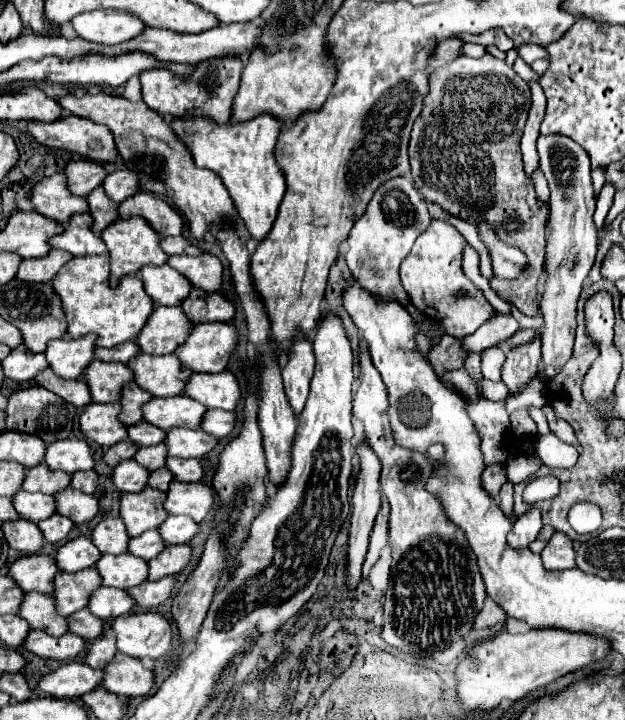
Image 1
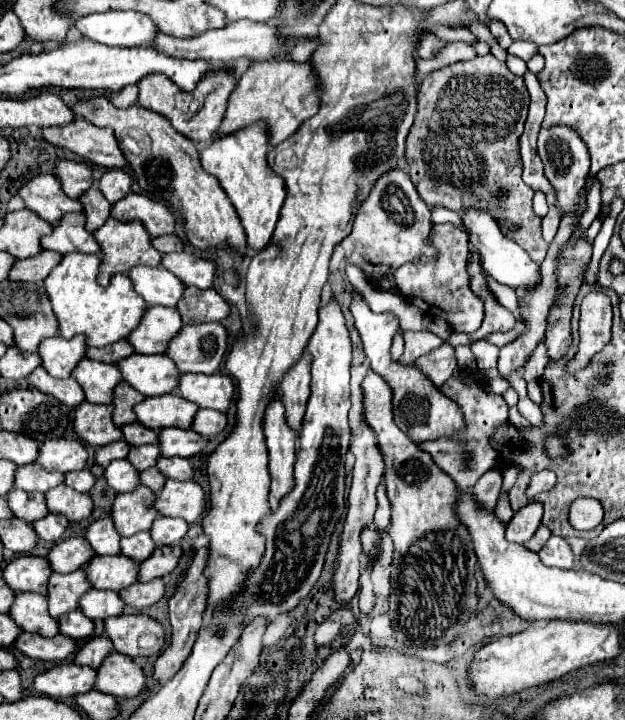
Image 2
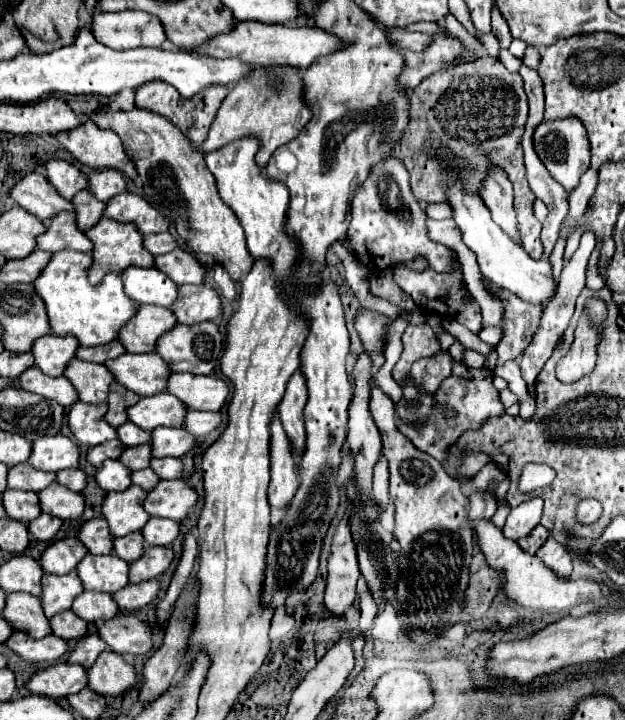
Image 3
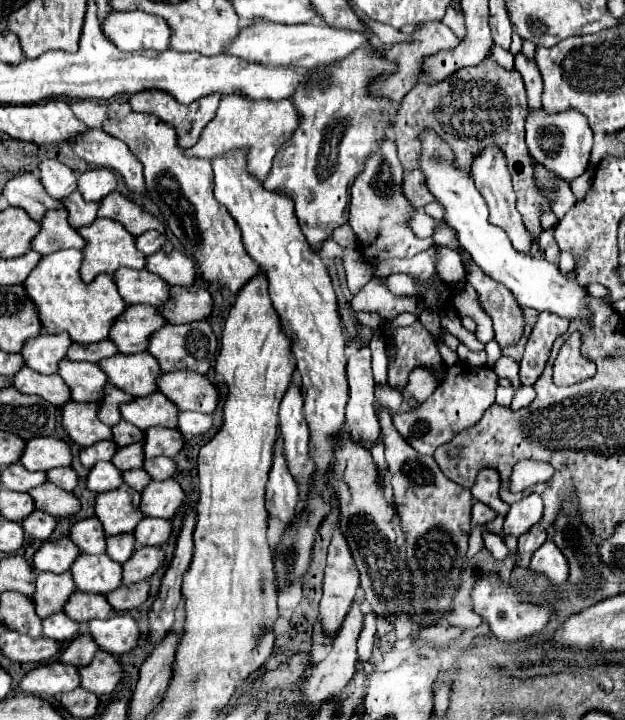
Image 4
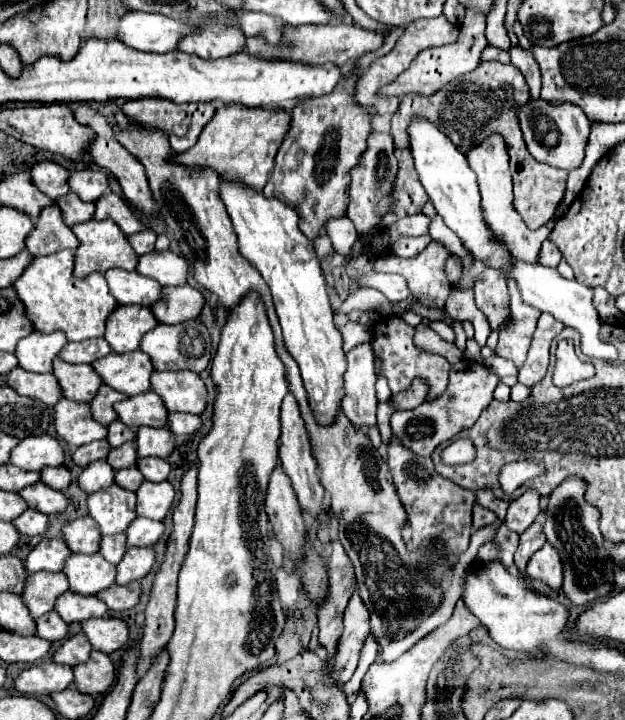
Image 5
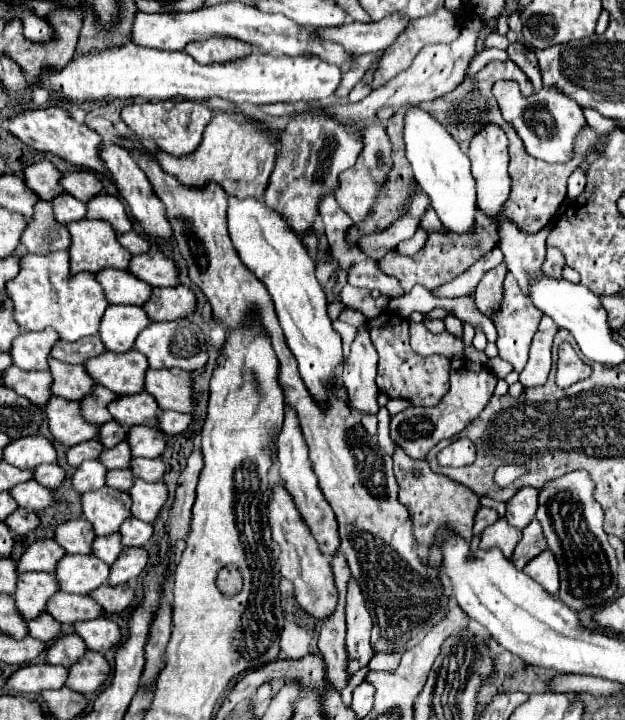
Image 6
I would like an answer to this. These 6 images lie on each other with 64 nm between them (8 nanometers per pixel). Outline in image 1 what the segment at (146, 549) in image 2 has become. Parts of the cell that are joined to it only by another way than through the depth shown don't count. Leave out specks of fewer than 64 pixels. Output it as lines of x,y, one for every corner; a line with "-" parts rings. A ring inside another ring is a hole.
156,530
144,532
142,536
128,540
128,552
134,556
140,556
142,560
152,560
156,554
160,554
164,550
164,546
166,544
162,542
162,538
158,536

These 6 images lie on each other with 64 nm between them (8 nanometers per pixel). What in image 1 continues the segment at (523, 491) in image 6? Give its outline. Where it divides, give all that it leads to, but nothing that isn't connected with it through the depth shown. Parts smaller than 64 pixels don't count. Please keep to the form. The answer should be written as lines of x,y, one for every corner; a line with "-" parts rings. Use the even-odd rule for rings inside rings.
532,506
522,516
516,516
512,522
512,532
508,534
508,544
512,548
526,548
530,542
534,542
542,528
540,516
542,516
542,512
536,506

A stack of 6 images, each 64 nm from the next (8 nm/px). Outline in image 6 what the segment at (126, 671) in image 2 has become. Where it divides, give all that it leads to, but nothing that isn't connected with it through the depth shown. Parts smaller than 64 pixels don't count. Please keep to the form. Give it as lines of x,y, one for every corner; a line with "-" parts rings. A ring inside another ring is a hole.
88,650
76,664
68,668
66,688
72,688
74,692
80,694
92,694
100,686
104,686
108,678
110,678
108,660
102,654

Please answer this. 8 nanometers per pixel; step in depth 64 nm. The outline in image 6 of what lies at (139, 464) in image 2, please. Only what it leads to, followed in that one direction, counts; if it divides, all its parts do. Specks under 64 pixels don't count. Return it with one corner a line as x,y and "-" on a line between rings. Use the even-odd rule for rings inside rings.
120,442
116,444
116,448
108,448
108,450
102,450
98,460
108,468
128,468
128,462
130,462
130,446
126,442

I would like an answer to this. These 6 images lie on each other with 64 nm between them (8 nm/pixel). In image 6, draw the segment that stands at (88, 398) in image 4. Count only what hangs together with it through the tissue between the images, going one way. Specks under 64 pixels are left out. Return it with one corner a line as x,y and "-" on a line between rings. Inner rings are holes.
54,358
48,360
48,366
50,366
50,372
54,376
52,388
50,388
54,392
54,396
66,398
66,400
80,400
94,386
94,382
86,374
84,366
66,364
66,362
60,362

